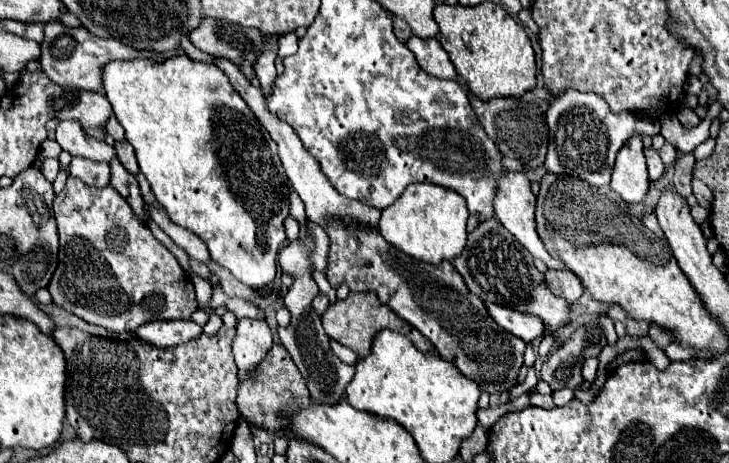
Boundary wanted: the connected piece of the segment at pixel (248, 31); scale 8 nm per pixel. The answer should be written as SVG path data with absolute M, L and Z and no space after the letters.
M204 16L200 30L192 30L190 42L206 54L228 58L248 80L252 80L256 76L254 62L264 48L264 34L256 28L242 28Z

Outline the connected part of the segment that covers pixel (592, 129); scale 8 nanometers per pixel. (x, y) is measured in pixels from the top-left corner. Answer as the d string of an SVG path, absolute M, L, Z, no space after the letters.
M566 90L560 98L554 98L548 112L546 122L550 128L550 144L546 154L546 170L552 174L566 174L576 176L584 182L590 182L592 186L608 186L612 166L616 160L616 154L620 148L634 136L652 136L654 132L660 132L660 122L654 118L648 120L644 114L612 114L608 104L598 98L596 94L582 94L574 90Z

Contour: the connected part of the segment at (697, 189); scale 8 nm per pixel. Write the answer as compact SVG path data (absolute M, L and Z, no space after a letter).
M692 180L692 194L696 196L696 200L698 200L698 204L700 206L704 206L706 210L710 210L710 202L712 202L712 192L710 192L710 188L706 186L706 184L702 184L700 180Z

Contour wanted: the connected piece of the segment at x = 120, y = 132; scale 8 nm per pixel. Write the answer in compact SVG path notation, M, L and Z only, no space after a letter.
M112 116L110 120L108 120L108 124L106 124L106 132L114 138L114 140L118 140L118 142L122 142L124 140L124 128L120 126L120 122Z

